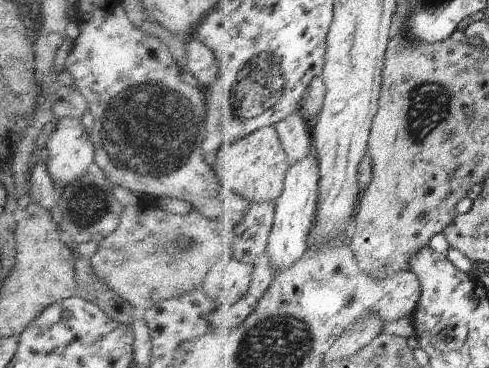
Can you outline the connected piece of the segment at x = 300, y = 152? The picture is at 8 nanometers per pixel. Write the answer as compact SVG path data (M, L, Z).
M302 109L278 122L276 128L292 164L302 162L316 151L312 126Z

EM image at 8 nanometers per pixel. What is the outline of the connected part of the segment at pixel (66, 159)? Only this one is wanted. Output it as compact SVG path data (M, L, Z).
M80 118L58 119L56 129L49 134L50 139L45 146L48 149L47 168L53 182L61 182L64 186L70 185L76 183L80 176L88 172L88 166L92 164L95 155L90 133L91 130L82 124Z

